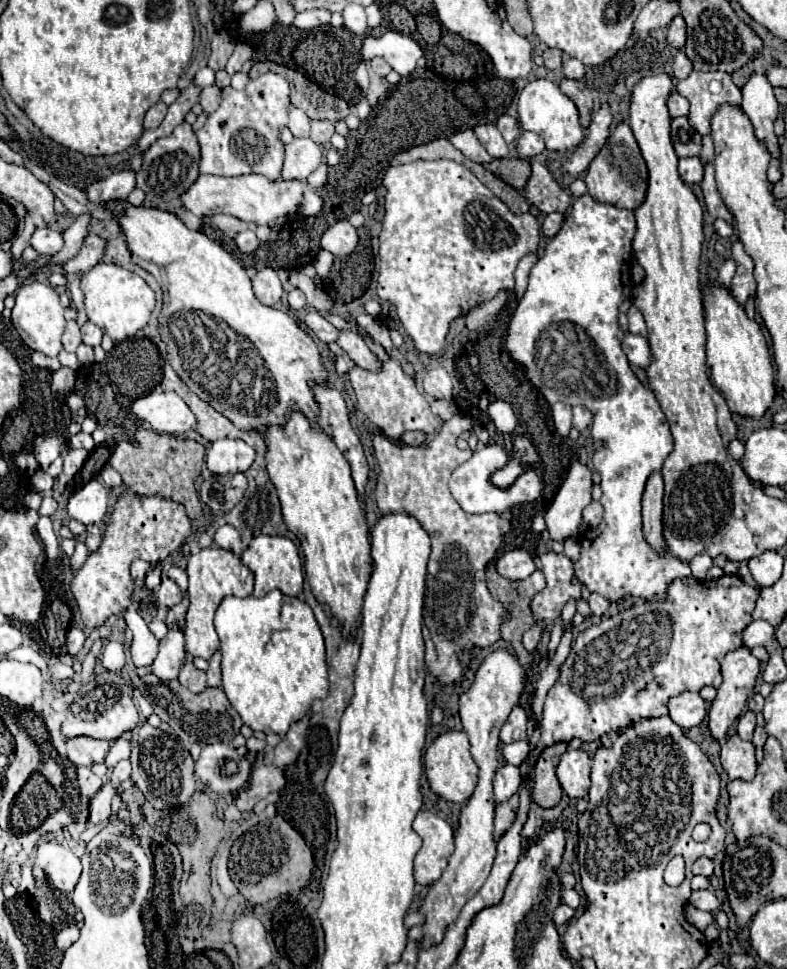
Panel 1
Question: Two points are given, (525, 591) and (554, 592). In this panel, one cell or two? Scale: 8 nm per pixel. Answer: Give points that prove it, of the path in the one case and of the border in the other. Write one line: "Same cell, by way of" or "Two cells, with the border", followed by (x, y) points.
Two cells, with the border (527, 631), (533, 624), (530, 608), (531, 601), (535, 595), (541, 593), (547, 586), (547, 581), (545, 581), (545, 575), (543, 575), (542, 571)

